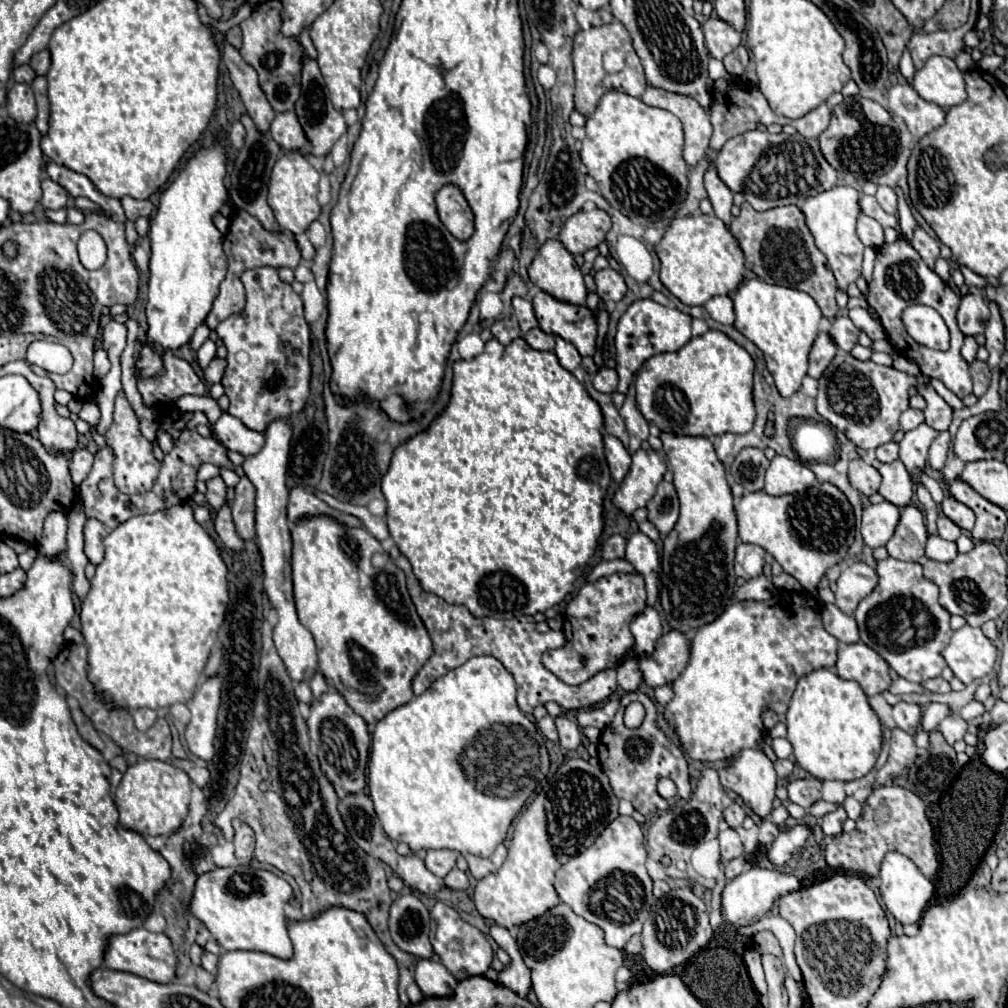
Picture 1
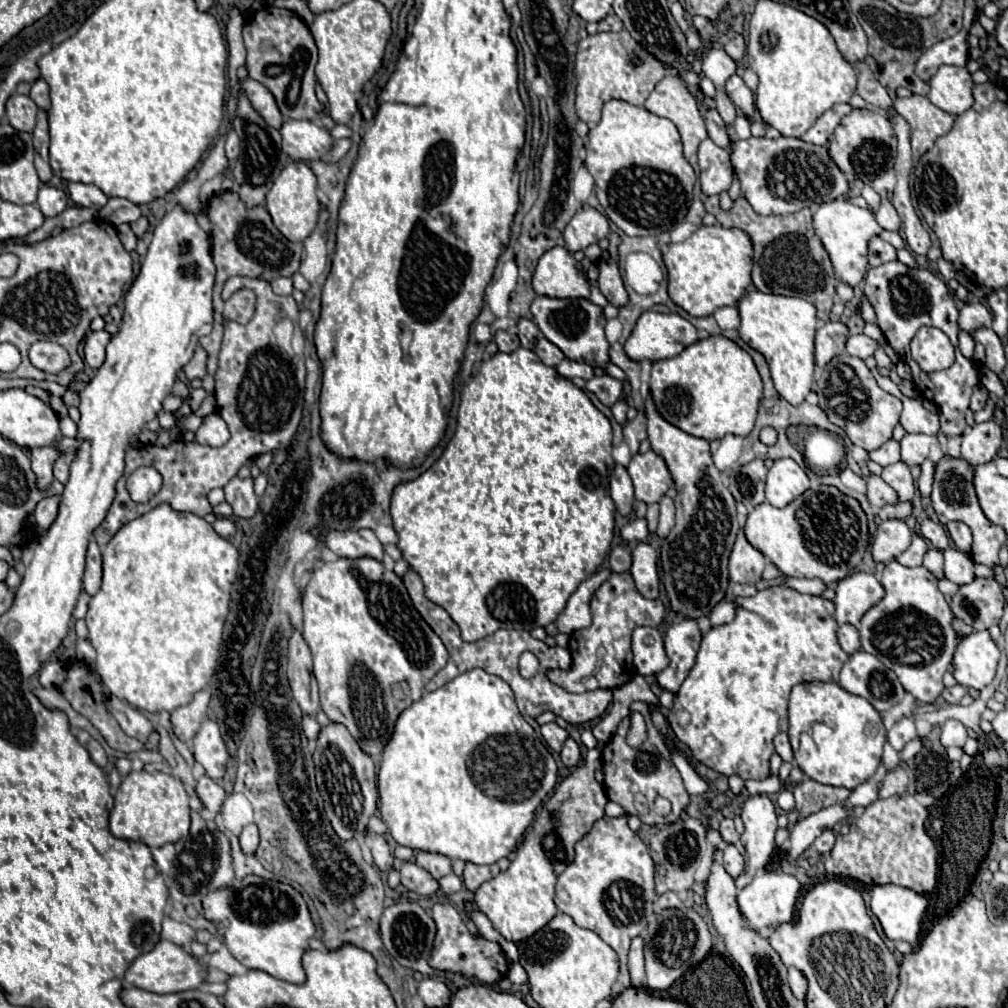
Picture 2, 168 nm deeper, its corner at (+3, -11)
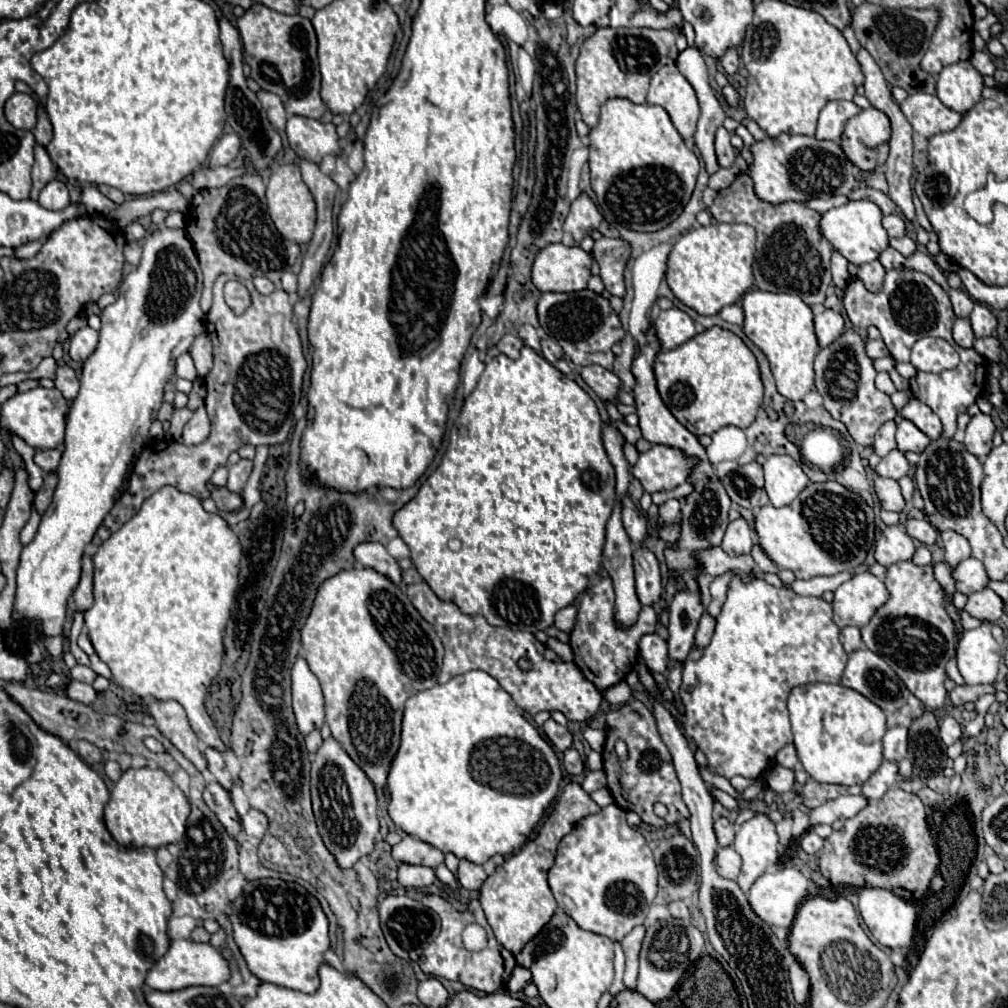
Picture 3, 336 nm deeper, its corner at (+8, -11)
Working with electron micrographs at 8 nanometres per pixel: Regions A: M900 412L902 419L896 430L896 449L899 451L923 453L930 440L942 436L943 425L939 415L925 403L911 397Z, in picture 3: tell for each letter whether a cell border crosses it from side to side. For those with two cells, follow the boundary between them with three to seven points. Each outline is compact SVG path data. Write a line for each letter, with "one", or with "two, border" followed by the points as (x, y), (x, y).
A: two, border (902, 418), (908, 418), (929, 440)

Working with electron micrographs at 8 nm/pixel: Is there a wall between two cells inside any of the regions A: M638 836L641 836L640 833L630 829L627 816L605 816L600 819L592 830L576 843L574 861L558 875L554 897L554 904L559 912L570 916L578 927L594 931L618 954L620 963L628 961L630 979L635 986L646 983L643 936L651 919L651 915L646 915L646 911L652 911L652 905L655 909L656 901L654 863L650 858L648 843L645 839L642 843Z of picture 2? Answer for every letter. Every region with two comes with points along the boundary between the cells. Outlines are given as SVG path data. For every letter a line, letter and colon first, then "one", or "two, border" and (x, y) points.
A: two, border (642, 936), (636, 936), (630, 942), (627, 959)

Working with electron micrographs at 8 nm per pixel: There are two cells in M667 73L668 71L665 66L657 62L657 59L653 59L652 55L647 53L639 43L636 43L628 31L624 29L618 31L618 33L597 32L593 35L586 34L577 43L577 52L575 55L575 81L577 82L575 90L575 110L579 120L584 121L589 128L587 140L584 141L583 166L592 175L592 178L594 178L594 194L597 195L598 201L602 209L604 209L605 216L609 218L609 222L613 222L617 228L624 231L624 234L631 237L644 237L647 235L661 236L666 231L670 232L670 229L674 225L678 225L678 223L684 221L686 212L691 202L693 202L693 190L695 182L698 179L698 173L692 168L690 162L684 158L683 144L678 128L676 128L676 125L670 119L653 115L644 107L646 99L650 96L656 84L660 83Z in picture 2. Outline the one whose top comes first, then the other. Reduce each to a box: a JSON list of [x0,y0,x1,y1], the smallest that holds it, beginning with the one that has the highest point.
[[575,29,667,128],[583,99,698,237]]

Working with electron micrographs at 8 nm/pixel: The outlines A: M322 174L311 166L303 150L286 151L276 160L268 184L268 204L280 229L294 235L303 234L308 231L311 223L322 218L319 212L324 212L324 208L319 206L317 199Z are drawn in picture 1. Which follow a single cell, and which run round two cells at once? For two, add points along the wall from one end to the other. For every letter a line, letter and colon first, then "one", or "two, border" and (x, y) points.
A: one

